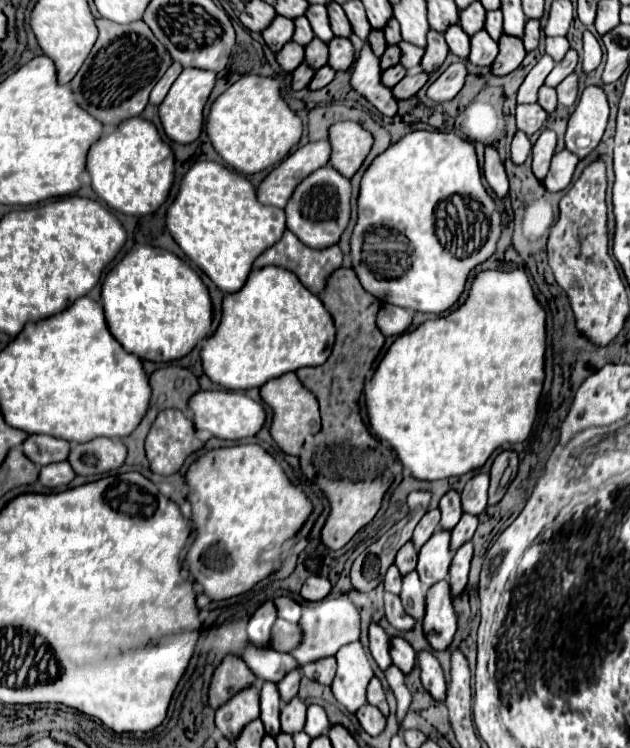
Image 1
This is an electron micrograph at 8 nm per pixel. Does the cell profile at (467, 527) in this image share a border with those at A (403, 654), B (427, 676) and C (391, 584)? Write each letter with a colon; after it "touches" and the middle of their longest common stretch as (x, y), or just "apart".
A: apart
B: apart
C: apart

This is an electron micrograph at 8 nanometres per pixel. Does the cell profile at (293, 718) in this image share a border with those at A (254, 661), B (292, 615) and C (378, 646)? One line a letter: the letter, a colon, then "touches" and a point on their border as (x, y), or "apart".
A: apart
B: apart
C: apart

